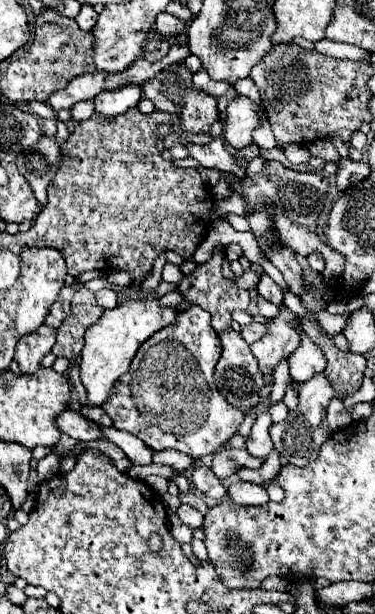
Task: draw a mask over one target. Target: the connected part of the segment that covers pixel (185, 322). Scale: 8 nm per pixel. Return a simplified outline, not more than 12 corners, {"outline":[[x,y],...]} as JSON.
{"outline":[[189,306],[151,336],[135,358],[155,342],[183,342],[203,378],[213,382],[219,360],[211,314]]}

